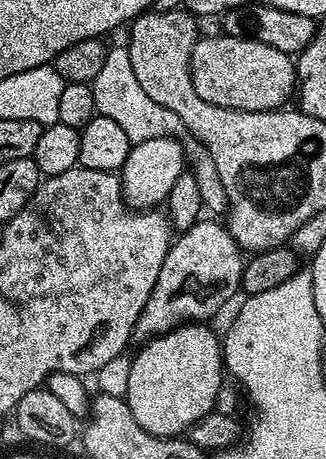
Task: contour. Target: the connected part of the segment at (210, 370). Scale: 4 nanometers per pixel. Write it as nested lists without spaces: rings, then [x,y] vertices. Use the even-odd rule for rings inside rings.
[[[204,322],[182,324],[171,332],[151,337],[145,343],[148,345],[137,356],[131,357],[126,399],[130,406],[130,414],[134,414],[134,422],[138,422],[138,426],[142,426],[142,430],[146,430],[152,436],[179,437],[217,407],[216,394],[220,390],[220,383],[226,380],[226,369],[221,337],[216,337],[208,327],[209,325]]]

